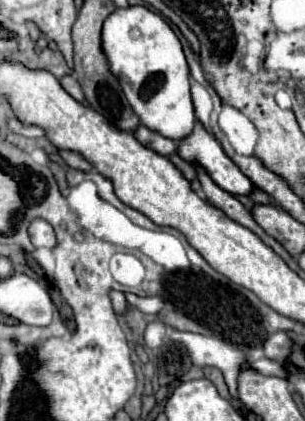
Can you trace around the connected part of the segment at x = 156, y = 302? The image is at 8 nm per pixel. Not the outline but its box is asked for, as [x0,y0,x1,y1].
[126,292,164,314]

